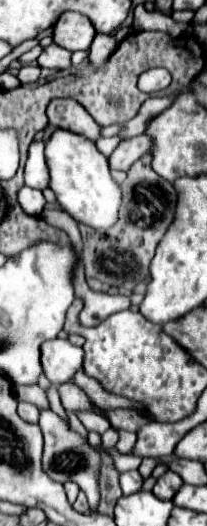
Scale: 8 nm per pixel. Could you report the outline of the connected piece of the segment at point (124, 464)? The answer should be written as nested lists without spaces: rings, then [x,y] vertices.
[[[116,447],[103,450],[112,458],[114,466],[120,473],[138,469],[142,462],[142,458],[129,454],[122,454]]]

